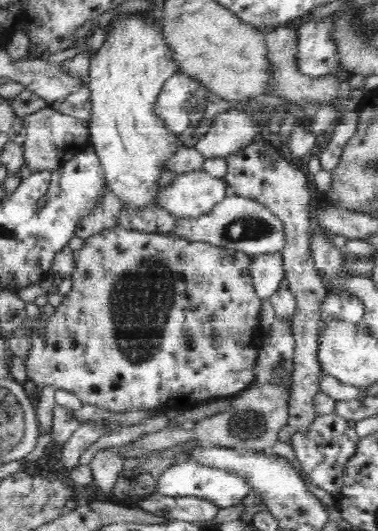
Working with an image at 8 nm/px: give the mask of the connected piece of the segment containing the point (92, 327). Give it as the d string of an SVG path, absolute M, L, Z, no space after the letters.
M117 225L113 229L106 229L93 234L85 240L80 250L74 251L75 270L71 274L72 289L56 307L54 316L44 326L33 324L30 332L30 354L26 358L28 376L38 386L52 384L54 388L66 388L82 403L92 404L101 409L112 412L128 412L131 410L178 410L186 411L196 408L202 400L216 398L216 396L234 396L242 393L248 384L255 380L254 362L259 358L259 352L254 346L240 346L240 344L254 344L254 334L260 329L261 298L256 294L255 283L251 277L250 258L246 253L210 245L206 242L186 241L184 238L172 234L156 234L126 229Z

